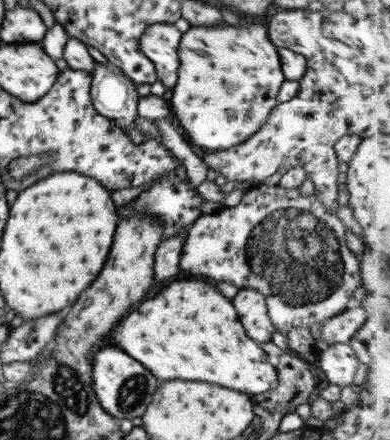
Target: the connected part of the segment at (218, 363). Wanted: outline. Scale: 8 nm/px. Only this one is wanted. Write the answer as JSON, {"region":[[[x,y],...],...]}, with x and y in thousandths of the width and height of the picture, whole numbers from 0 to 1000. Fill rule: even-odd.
{"region":[[[441,641],[395,677],[369,682],[344,709],[295,734],[279,761],[292,786],[390,845],[410,864],[508,864],[559,873],[626,895],[667,895],[713,873],[700,825],[682,823],[682,805],[626,759],[605,709],[549,650],[518,641]]]}

